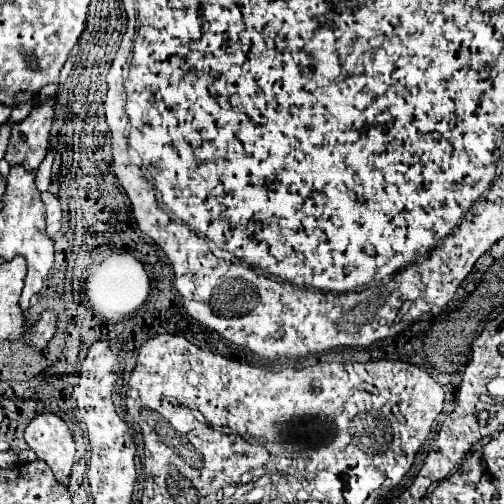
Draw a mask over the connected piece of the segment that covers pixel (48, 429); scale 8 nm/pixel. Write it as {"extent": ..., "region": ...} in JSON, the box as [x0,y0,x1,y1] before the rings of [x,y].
{"extent":[25,413,75,483],"region":[[[41,413],[27,425],[25,441],[37,459],[53,469],[55,479],[65,483],[75,457],[75,443],[65,421],[53,413]]]}

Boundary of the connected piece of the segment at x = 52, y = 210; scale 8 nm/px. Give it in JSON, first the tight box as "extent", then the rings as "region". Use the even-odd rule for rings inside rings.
{"extent":[41,193,61,237],"region":[[[41,193],[41,199],[43,199],[43,205],[45,205],[45,233],[49,237],[55,237],[55,233],[61,229],[61,205],[59,205],[59,199],[51,193]]]}

